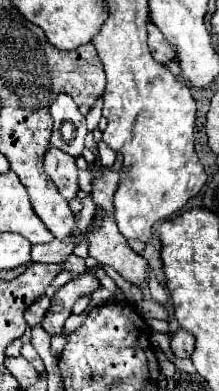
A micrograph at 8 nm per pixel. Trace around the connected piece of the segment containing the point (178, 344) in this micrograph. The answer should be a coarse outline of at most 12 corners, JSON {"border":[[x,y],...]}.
{"border":[[179,328],[171,336],[171,350],[177,358],[189,358],[195,338]]}

